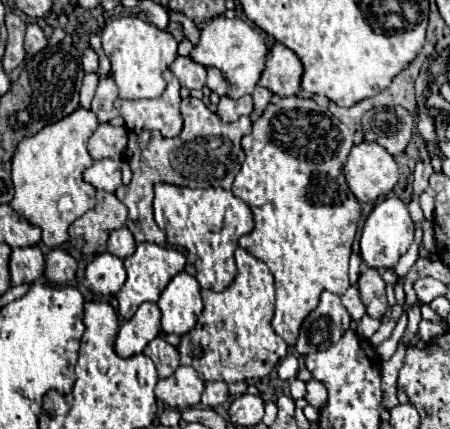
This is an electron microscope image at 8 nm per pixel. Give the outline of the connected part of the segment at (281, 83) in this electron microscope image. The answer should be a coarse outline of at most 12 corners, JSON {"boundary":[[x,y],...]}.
{"boundary":[[273,42],[259,84],[279,96],[299,96],[303,64]]}

